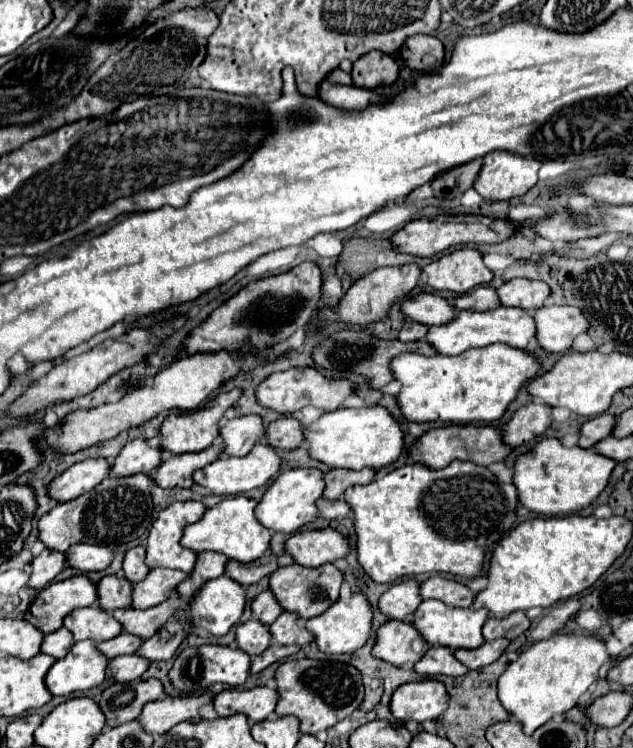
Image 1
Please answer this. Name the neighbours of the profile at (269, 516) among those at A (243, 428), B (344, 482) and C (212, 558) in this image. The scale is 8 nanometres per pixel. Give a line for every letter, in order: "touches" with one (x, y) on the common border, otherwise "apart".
A: apart
B: touches (324, 484)
C: apart

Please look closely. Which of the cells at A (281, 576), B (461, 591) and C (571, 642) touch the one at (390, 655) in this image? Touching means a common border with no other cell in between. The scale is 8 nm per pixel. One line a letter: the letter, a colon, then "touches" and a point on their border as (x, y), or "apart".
A: apart
B: apart
C: apart

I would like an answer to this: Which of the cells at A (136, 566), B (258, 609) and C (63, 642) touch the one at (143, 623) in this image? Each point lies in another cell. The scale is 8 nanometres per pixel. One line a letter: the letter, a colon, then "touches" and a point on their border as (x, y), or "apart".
A: apart
B: apart
C: apart

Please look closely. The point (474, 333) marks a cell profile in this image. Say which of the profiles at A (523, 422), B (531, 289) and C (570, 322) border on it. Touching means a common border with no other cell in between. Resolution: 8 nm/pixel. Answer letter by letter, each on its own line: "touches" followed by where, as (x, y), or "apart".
A: apart
B: touches (516, 307)
C: touches (535, 325)

